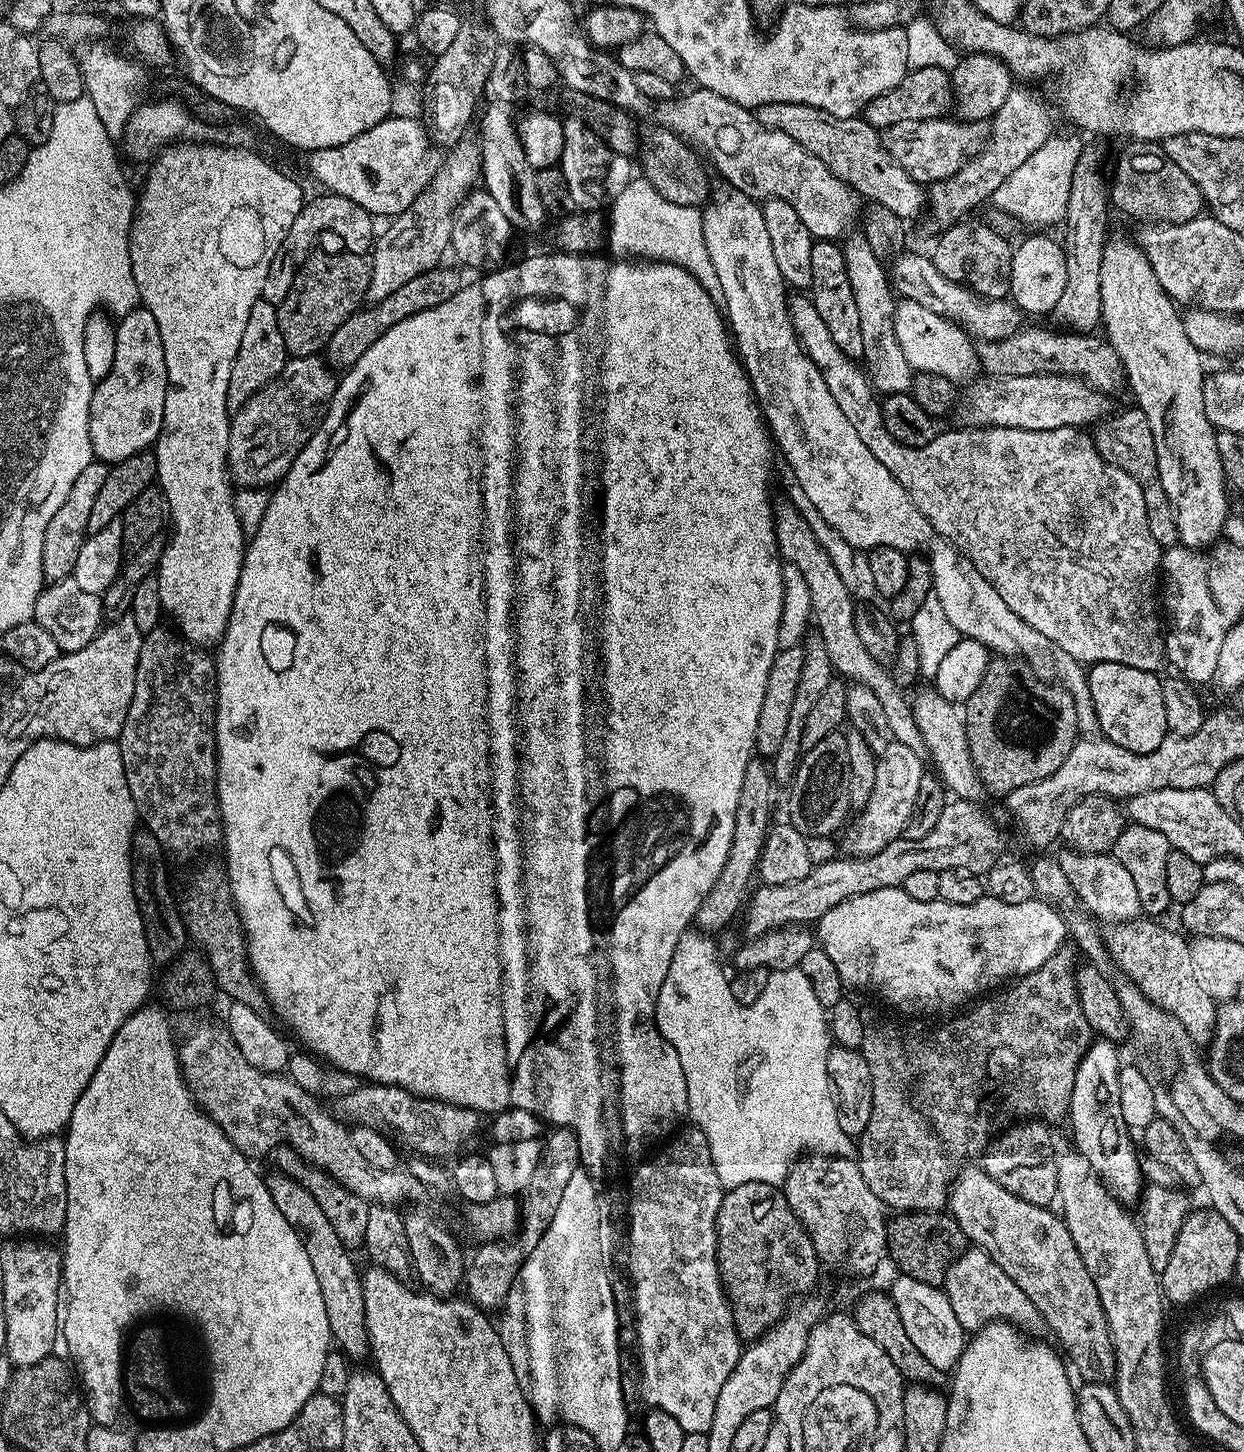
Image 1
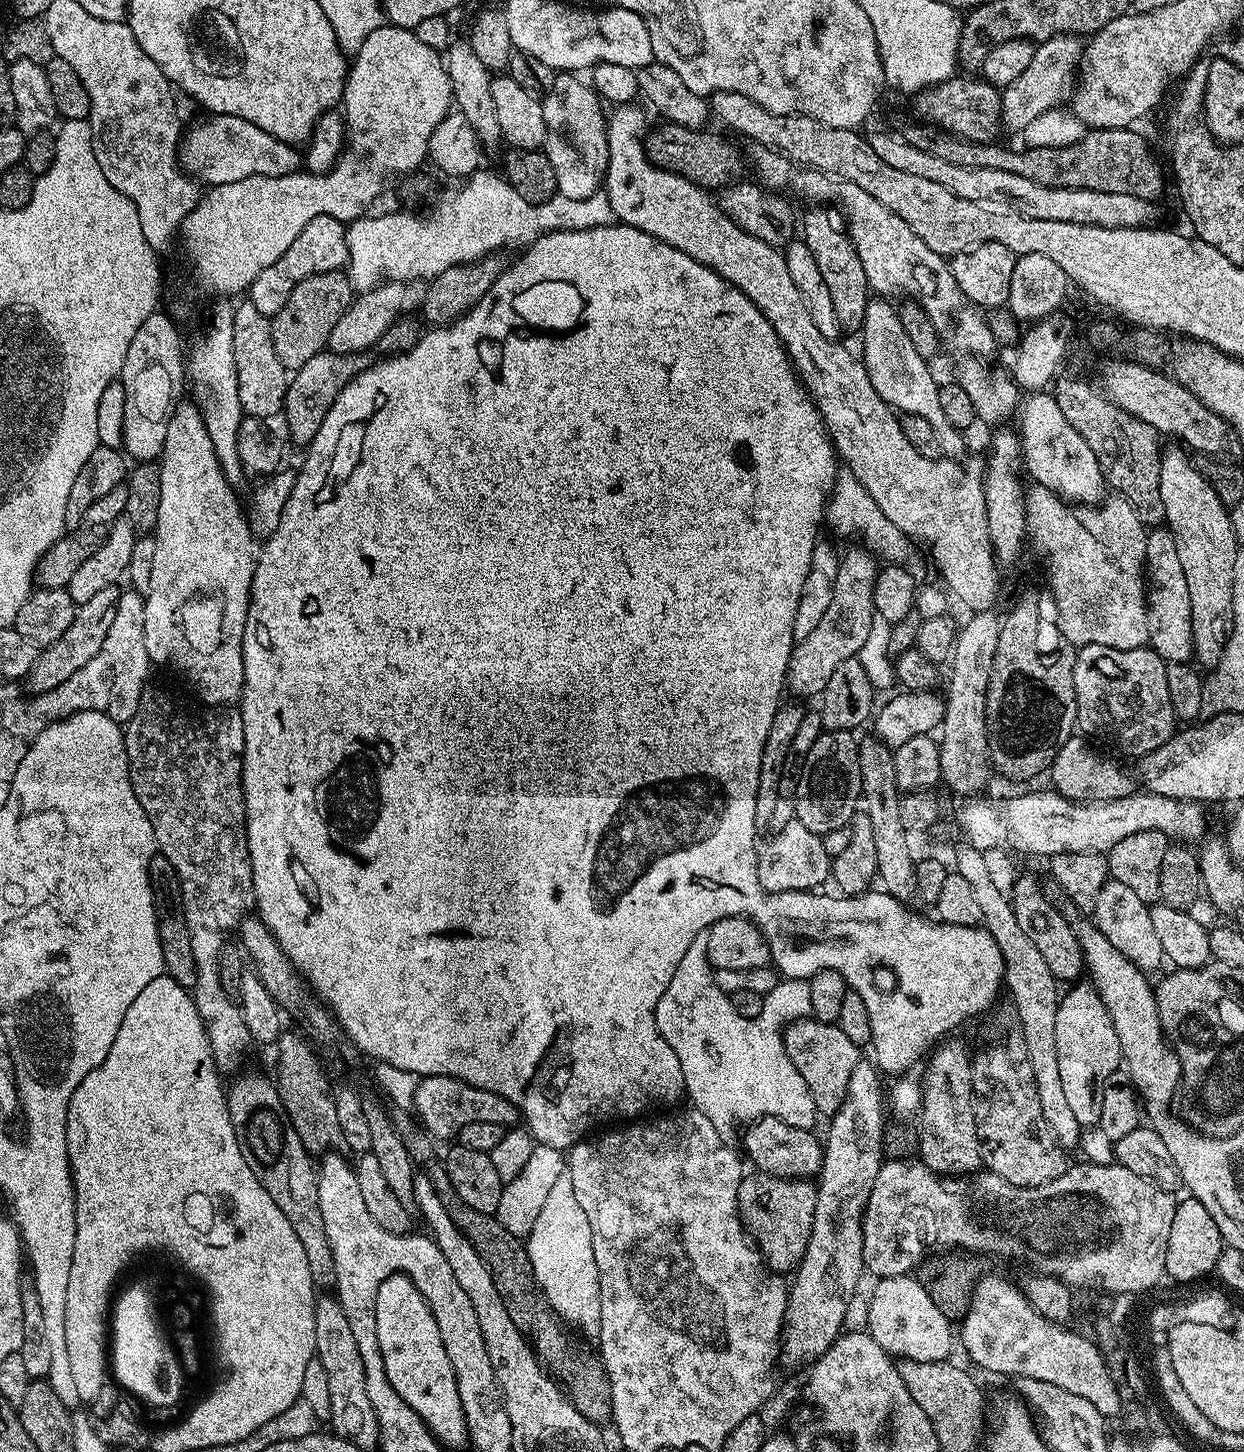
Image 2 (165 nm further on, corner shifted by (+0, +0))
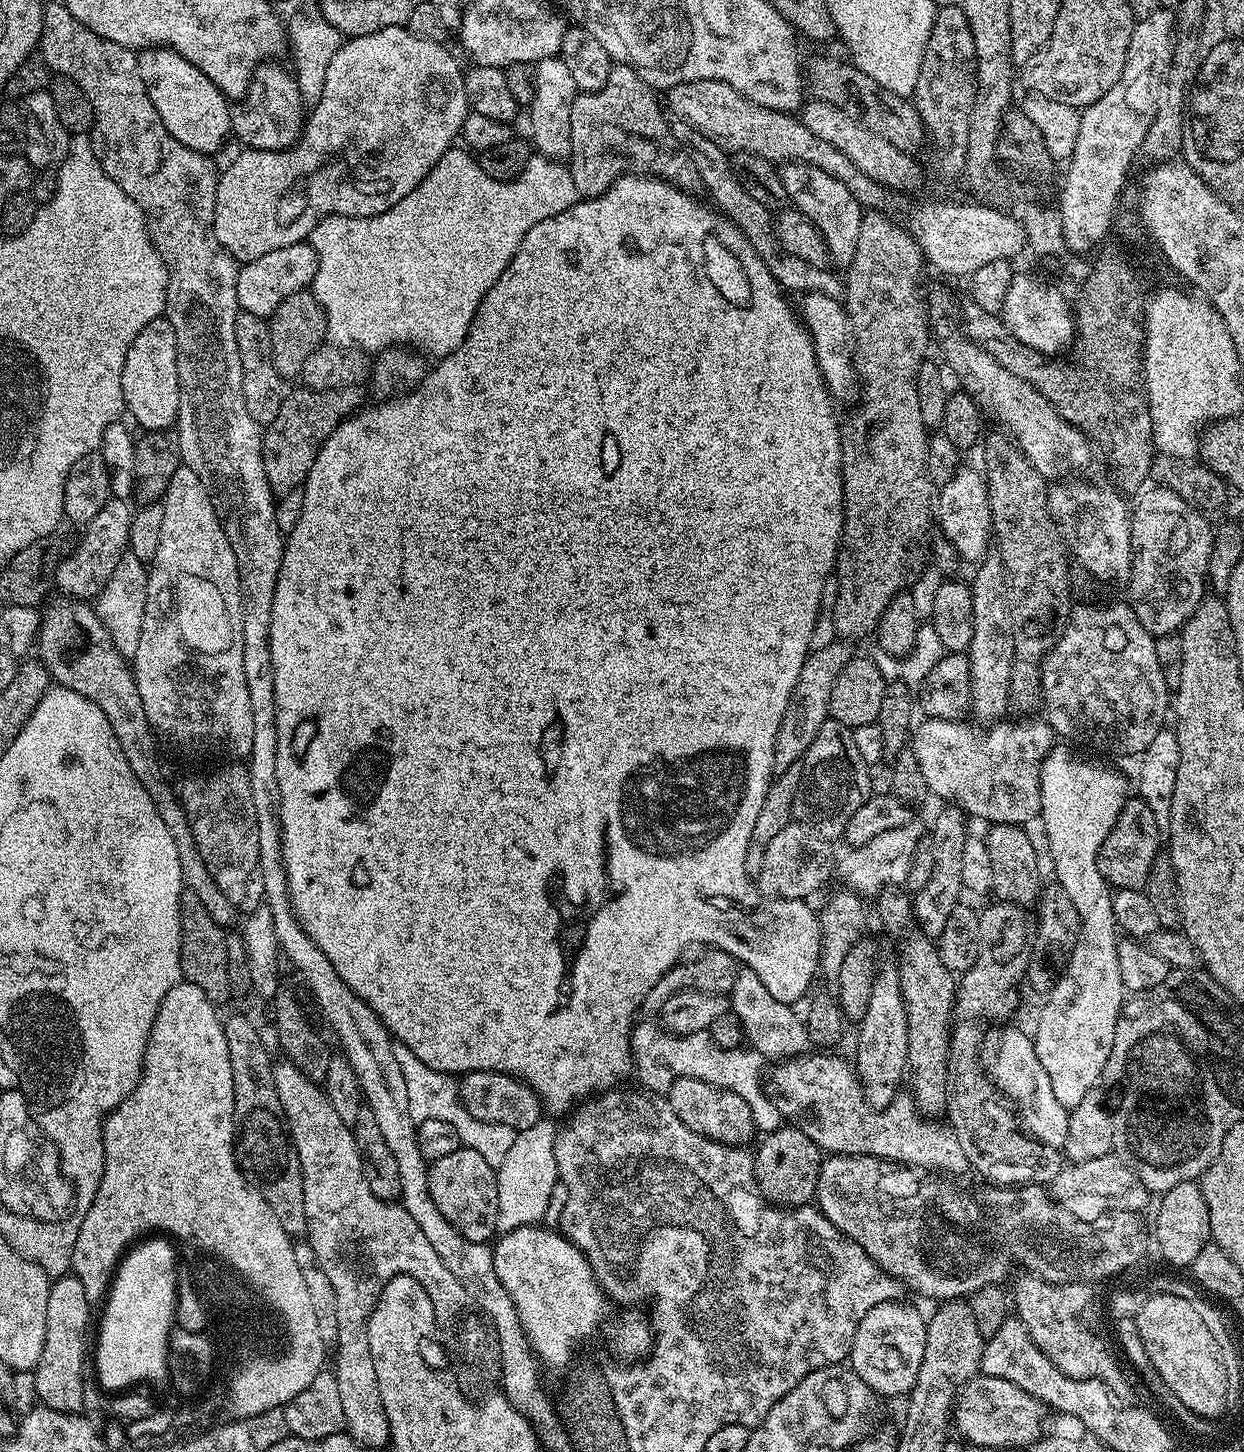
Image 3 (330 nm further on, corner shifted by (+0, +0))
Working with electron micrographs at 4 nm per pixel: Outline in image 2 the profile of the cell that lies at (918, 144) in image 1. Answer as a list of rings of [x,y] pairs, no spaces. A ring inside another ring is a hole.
[[[1055,36],[1052,40],[1037,43],[1034,58],[1030,58],[1030,66],[1026,66],[1026,70],[1022,70],[1022,74],[1018,74],[1018,78],[1014,78],[1014,82],[1003,89],[1000,98],[1001,125],[1012,132],[1020,132],[1030,127],[1039,116],[1047,117],[1053,109],[1063,105],[1060,103],[1063,100],[1065,103],[1066,93],[1073,83],[1081,59],[1082,44],[1075,36]]]

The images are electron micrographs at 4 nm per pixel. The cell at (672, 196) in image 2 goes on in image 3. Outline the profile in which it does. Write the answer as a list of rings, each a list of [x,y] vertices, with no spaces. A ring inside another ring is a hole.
[[[613,63],[606,84],[597,92],[580,92],[570,110],[570,138],[572,150],[568,169],[574,178],[574,186],[581,197],[600,196],[613,180],[621,174],[651,174],[686,193],[701,191],[698,166],[694,166],[692,153],[674,138],[671,123],[666,119],[665,109],[656,101],[657,93],[628,64]]]

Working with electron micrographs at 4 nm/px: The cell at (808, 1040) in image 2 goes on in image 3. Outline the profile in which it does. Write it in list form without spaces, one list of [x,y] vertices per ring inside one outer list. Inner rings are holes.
[[[747,970],[737,971],[730,993],[730,1012],[740,1024],[743,1039],[752,1043],[749,1044],[751,1051],[765,1061],[779,1062],[793,1056],[803,1056],[809,1051],[808,1029],[804,1027],[801,1017],[795,1016],[792,1011],[789,1005],[778,1002],[778,998],[770,998],[758,974]]]

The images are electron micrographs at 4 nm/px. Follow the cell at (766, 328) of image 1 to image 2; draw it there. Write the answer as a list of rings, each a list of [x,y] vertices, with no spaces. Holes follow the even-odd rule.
[[[841,473],[833,481],[828,503],[825,505],[825,521],[842,536],[858,536],[873,555],[885,559],[887,563],[905,565],[909,563],[912,548],[911,539],[895,526],[885,513],[876,505],[871,495],[865,490],[861,481],[851,473]],[[883,557],[883,558],[882,558]]]

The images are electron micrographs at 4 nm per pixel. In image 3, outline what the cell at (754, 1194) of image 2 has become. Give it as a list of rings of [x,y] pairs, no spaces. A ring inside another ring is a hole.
[[[781,1126],[776,1131],[767,1133],[763,1139],[754,1148],[754,1174],[760,1195],[768,1203],[777,1206],[811,1205],[822,1163],[819,1146],[810,1142],[805,1132],[791,1126]]]

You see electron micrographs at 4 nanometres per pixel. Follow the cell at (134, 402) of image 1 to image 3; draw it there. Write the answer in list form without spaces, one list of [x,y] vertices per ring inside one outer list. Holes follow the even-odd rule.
[[[161,318],[142,326],[138,338],[134,338],[134,342],[130,342],[130,350],[126,350],[126,362],[122,366],[122,394],[127,415],[132,415],[141,424],[144,432],[162,432],[175,425],[176,415],[180,409],[178,346],[174,326],[170,326],[167,318]]]

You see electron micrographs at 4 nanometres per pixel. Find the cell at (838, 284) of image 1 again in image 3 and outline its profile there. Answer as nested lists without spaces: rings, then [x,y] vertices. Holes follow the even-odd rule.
[[[784,162],[779,165],[780,181],[786,190],[791,207],[802,213],[822,234],[828,247],[829,257],[840,266],[846,266],[854,258],[855,243],[858,242],[858,226],[862,222],[864,212],[862,205],[856,201],[854,194],[838,178],[826,174],[826,170],[818,170],[818,166],[799,162]]]

